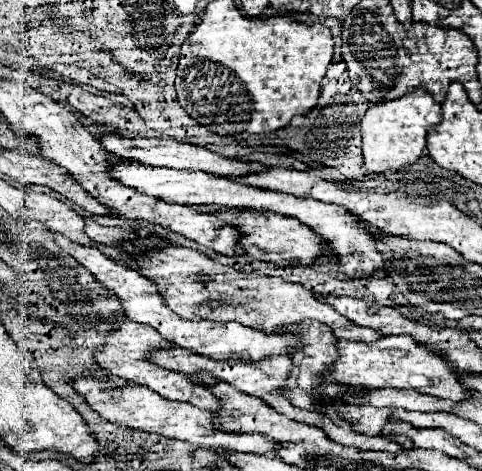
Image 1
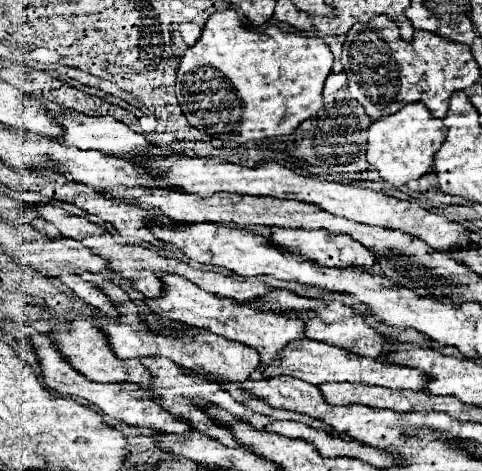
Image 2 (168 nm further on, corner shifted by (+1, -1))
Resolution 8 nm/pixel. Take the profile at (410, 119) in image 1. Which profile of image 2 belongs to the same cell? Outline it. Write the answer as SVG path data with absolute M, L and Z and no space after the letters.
M409 103L401 111L377 119L367 129L367 161L379 171L381 179L393 187L407 185L411 179L419 179L433 165L433 153L445 139L443 119L429 115L423 103Z

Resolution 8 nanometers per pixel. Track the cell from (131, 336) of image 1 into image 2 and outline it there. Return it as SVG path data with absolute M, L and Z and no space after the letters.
M75 319L67 325L55 325L51 329L53 341L59 347L59 351L67 357L67 361L81 371L87 379L99 381L99 383L117 383L117 381L133 381L141 387L153 385L153 375L141 367L141 361L123 361L113 355L113 347L109 347L109 339L105 339L105 333L97 325L95 319Z

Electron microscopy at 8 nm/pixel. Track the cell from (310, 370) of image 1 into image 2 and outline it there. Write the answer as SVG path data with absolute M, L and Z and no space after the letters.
M163 273L159 277L165 283L165 295L161 299L153 299L153 301L149 299L147 301L149 309L153 313L159 313L161 317L167 317L167 319L173 319L173 321L179 321L185 325L209 327L209 331L213 331L217 335L223 335L227 339L255 347L261 353L261 365L257 371L251 373L249 379L252 381L265 381L263 367L269 365L279 355L279 351L285 349L285 345L305 337L305 325L301 319L279 317L269 311L257 311L257 309L253 309L245 303L237 303L233 299L211 295L211 293L199 289L197 285L193 285L191 281L187 281L179 275L173 275L173 273Z

